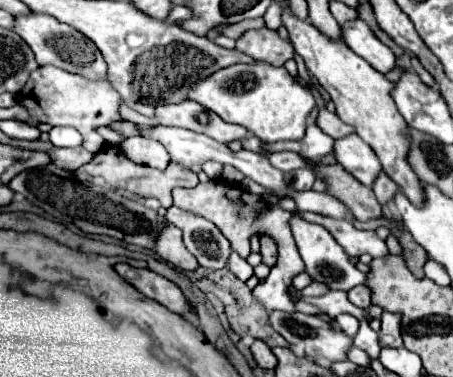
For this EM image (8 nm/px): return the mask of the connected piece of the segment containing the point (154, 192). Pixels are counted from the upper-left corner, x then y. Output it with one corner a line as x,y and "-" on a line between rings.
103,148
101,152
95,154
91,160
91,176
101,176
109,188
123,188
135,194
141,194
143,198
157,198
163,208
171,206
171,190
181,186
181,188
193,188
199,184
199,178
195,172
181,168
179,164
169,164
165,170
157,170
151,166
141,166
133,164
131,160
125,158
125,154
119,148

